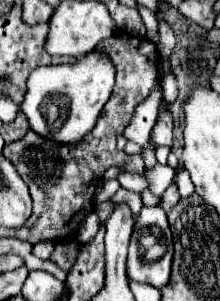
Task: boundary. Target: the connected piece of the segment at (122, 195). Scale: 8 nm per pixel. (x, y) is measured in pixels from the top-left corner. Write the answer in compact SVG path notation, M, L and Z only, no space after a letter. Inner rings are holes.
M120 188L118 192L110 199L113 204L118 204L121 202L126 203L133 214L138 214L143 207L143 203L139 194L128 191L124 188Z

